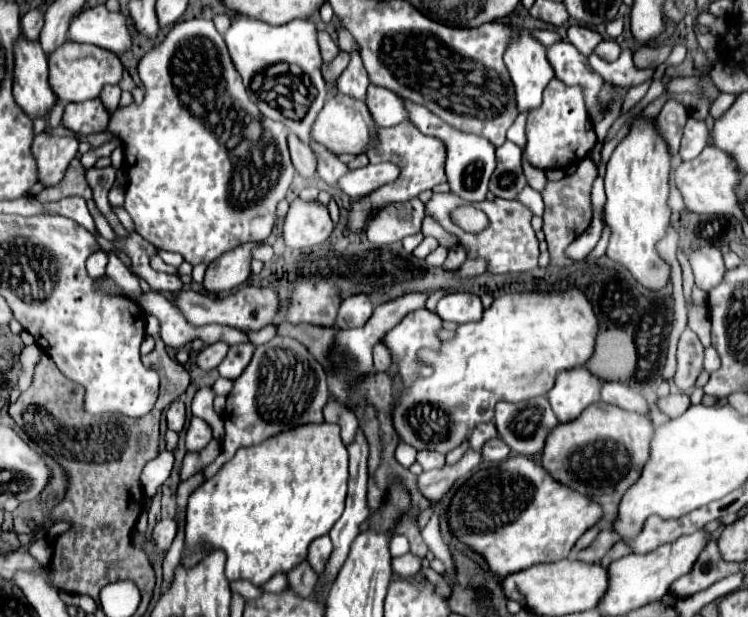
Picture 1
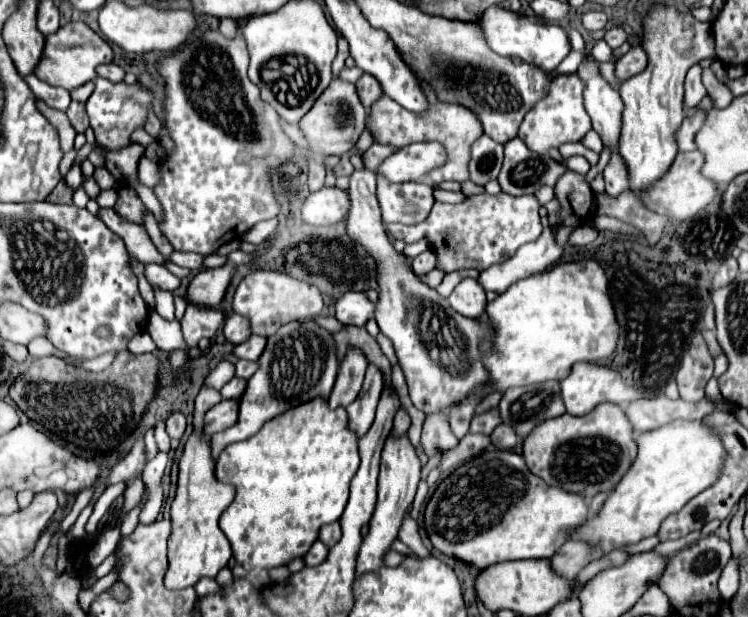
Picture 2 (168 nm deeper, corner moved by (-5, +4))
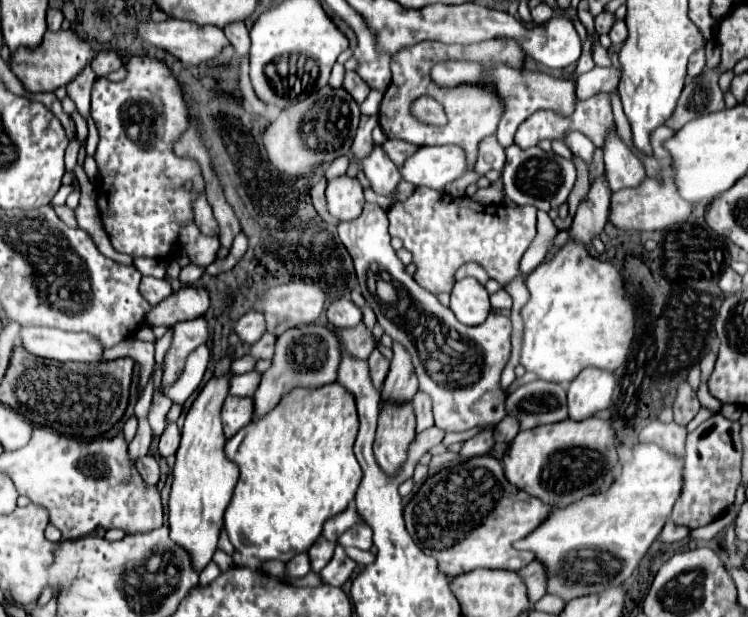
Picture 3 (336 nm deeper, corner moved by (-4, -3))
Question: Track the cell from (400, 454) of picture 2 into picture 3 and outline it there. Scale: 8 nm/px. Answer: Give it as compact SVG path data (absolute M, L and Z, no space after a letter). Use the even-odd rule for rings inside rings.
M406 403L406 407L386 407L386 411L382 411L374 441L374 457L384 473L396 475L402 469L414 437L414 411L410 403Z

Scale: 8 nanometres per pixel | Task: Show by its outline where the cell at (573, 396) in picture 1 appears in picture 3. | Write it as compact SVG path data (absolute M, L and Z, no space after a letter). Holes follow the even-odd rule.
M586 367L568 387L568 417L582 421L612 403L616 379L610 371Z

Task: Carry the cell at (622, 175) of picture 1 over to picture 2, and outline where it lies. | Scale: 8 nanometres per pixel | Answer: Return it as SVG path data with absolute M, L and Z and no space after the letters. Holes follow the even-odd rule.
M655 4L643 20L641 46L647 52L647 68L625 80L619 88L625 102L623 130L619 152L625 158L631 190L641 192L657 182L677 156L675 132L685 118L683 112L683 80L687 70L703 58L715 56L715 38L711 22L699 22L691 14L683 14L675 6Z

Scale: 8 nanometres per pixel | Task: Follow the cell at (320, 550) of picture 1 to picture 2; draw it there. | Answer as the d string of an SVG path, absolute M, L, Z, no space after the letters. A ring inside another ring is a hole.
M331 522L331 524L323 526L321 532L319 532L319 540L327 548L333 548L339 542L339 538L341 538L341 526L339 526L339 522Z

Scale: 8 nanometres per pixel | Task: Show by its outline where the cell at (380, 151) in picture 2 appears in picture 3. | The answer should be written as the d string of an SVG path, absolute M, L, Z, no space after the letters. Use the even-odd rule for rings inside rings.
M386 141L386 143L382 143L382 149L384 149L384 153L400 167L404 161L406 161L406 157L410 155L410 153L414 153L418 147L410 147L410 143L402 143L402 141Z

